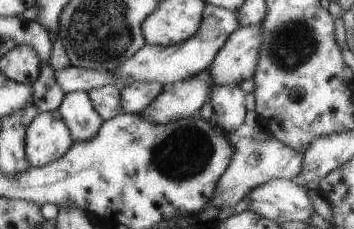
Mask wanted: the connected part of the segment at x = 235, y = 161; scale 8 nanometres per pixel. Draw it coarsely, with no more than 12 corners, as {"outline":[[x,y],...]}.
{"outline":[[271,137],[239,138],[210,206],[234,207],[250,188],[298,178],[302,152]]}

